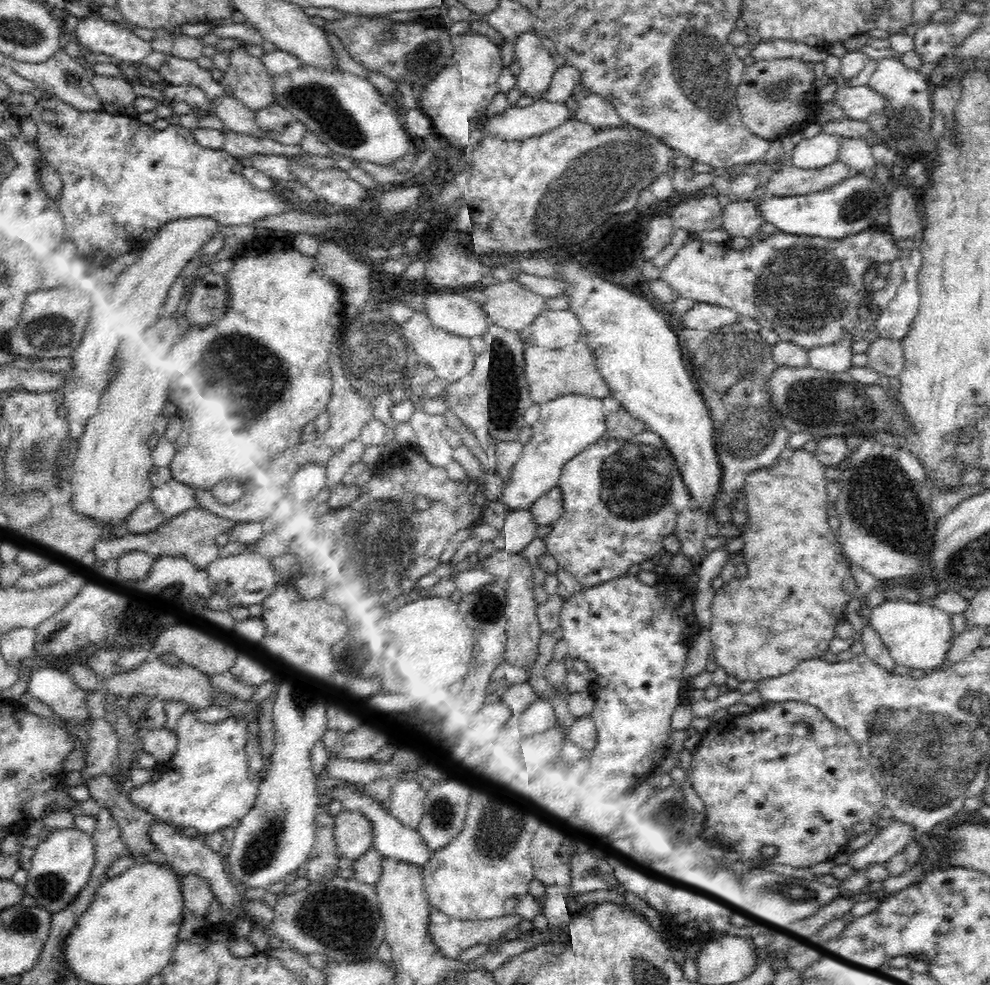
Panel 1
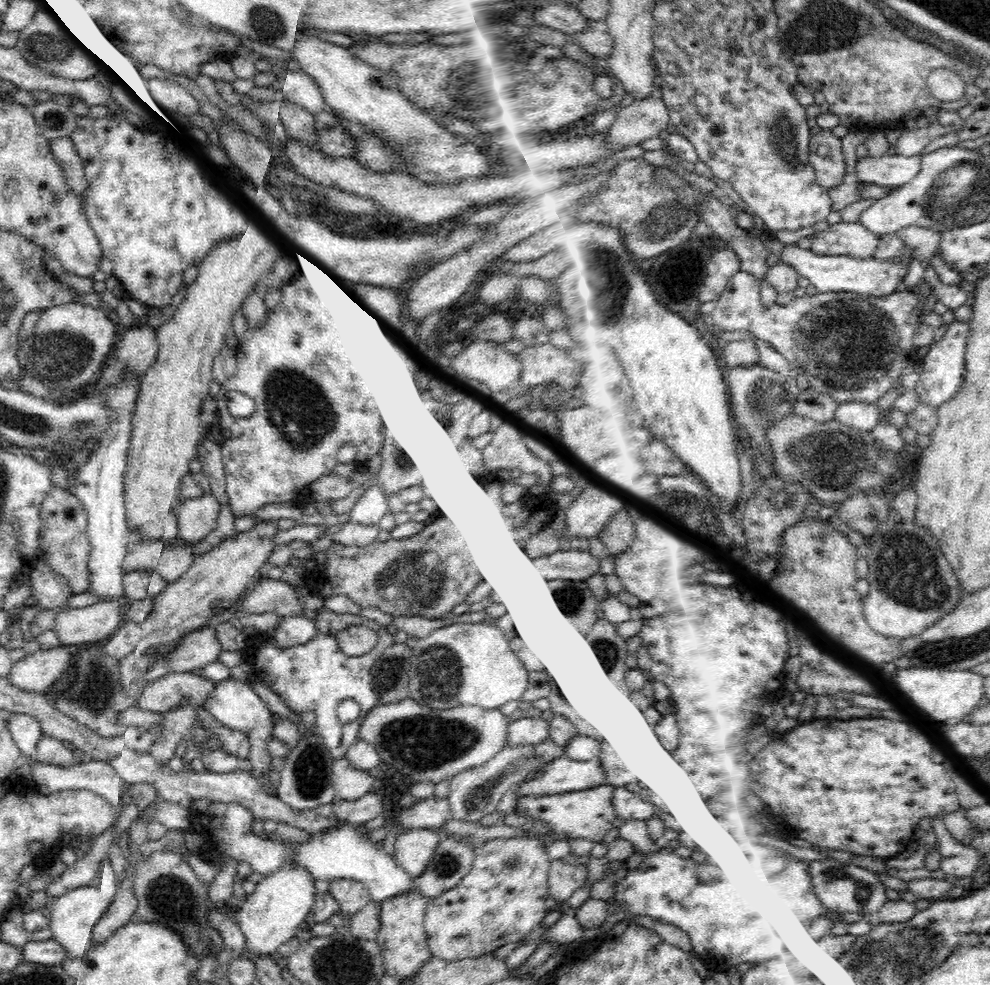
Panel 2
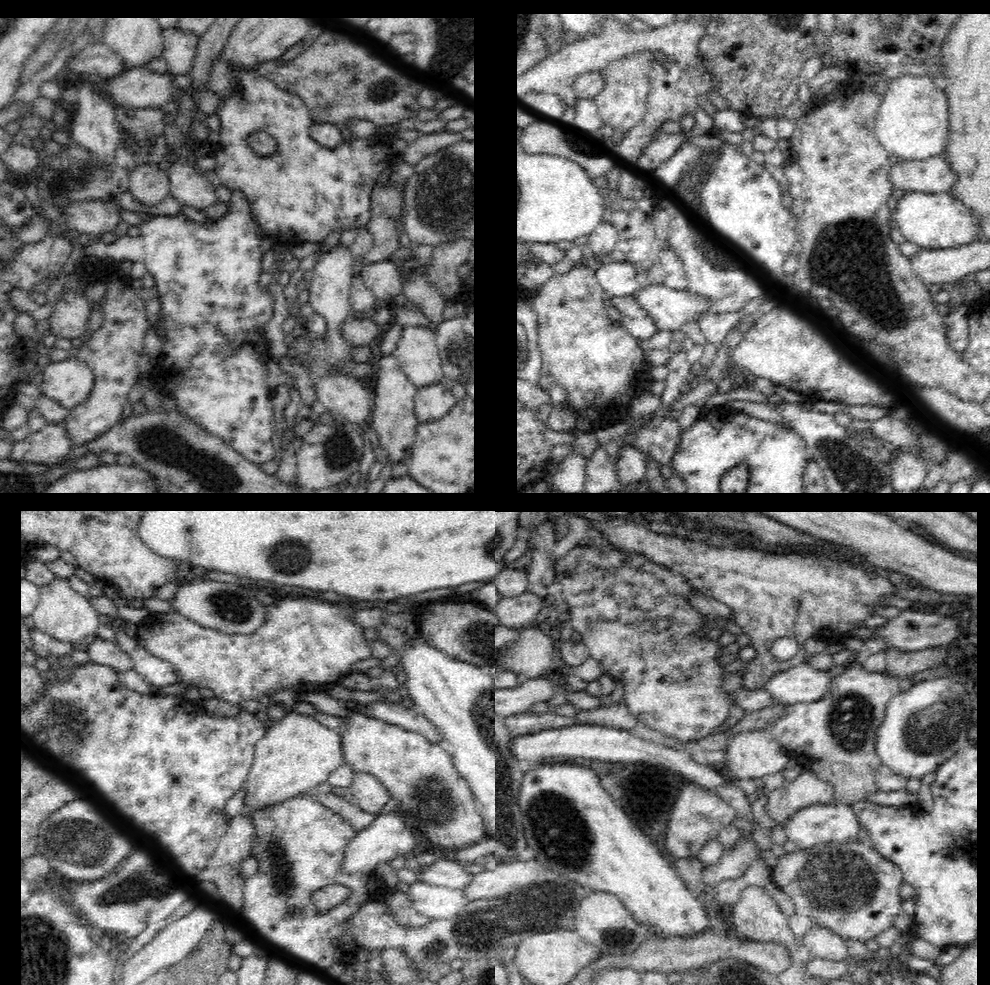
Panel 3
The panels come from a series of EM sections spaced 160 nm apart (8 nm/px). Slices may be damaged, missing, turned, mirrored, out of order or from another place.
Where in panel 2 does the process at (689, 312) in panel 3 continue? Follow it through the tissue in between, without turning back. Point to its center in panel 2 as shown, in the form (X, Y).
(564, 776)

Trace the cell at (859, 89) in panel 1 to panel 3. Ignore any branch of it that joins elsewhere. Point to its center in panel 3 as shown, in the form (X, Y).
(804, 685)

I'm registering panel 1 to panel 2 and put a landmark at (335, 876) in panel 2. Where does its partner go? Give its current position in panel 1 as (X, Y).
(330, 813)

